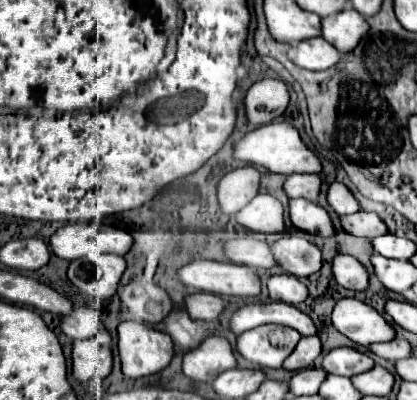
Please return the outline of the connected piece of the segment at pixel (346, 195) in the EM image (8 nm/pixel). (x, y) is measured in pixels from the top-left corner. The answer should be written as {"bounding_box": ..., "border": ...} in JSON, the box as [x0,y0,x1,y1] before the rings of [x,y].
{"bounding_box":[328,182,360,216],"border":[[[334,182],[330,184],[328,188],[328,204],[334,208],[336,214],[344,216],[344,214],[354,214],[354,212],[360,212],[360,206],[358,206],[358,200],[352,196],[352,192],[340,184],[340,182]]]}

